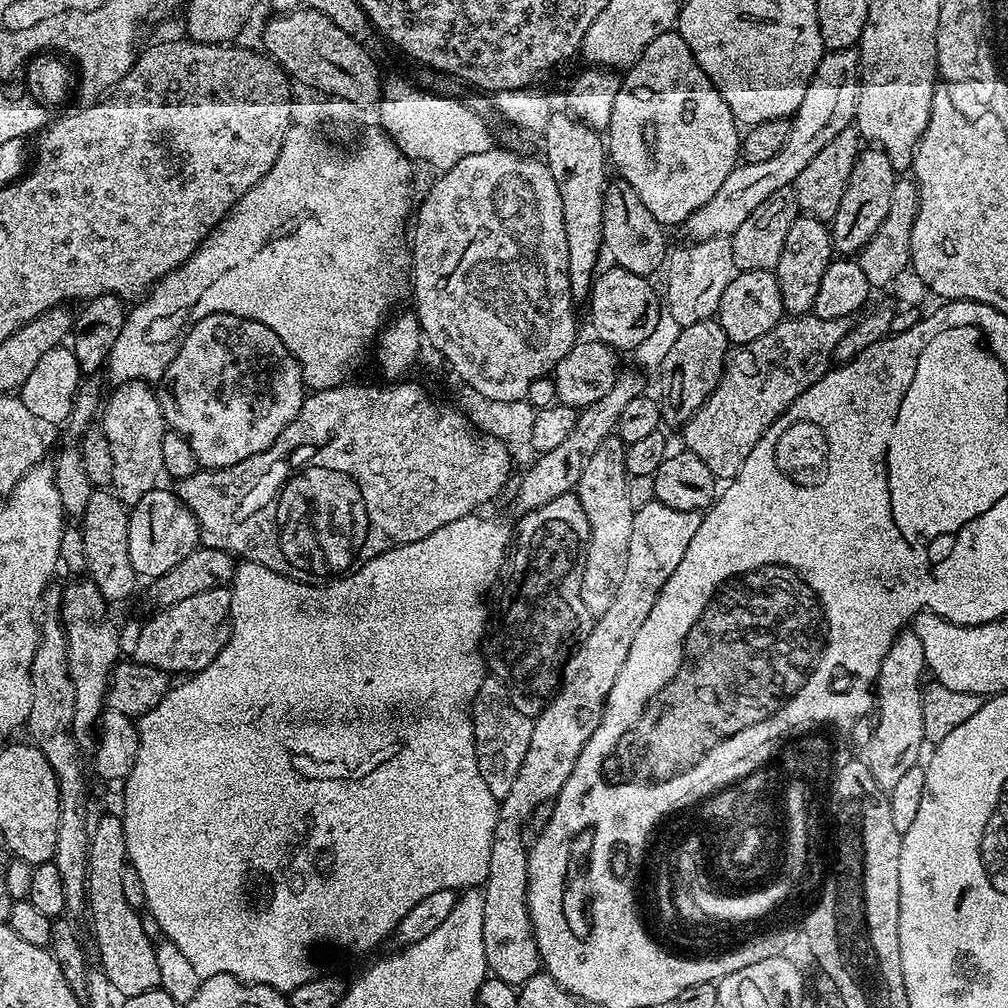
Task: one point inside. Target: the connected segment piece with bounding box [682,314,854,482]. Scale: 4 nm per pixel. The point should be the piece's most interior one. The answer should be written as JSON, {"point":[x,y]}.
{"point":[761,379]}

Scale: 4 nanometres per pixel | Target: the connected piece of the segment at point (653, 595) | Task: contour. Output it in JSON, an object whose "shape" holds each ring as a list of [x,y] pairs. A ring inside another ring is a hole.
{"shape":[[[655,499],[646,506],[635,509],[633,514],[633,525],[630,533],[629,554],[626,557],[626,574],[623,575],[622,582],[619,583],[616,593],[613,596],[613,601],[610,602],[610,608],[605,613],[601,614],[595,621],[596,625],[589,630],[584,636],[584,641],[580,645],[577,643],[571,649],[568,661],[564,663],[564,674],[560,677],[560,686],[556,689],[554,695],[547,701],[548,704],[540,713],[535,713],[532,722],[532,733],[530,734],[530,750],[526,750],[526,758],[522,758],[522,766],[518,766],[518,778],[514,778],[514,786],[510,786],[510,794],[506,794],[506,798],[499,801],[498,815],[496,817],[496,837],[492,840],[490,846],[490,870],[488,877],[484,879],[482,891],[484,891],[484,913],[480,916],[480,924],[478,930],[482,934],[482,946],[486,946],[486,962],[488,963],[489,973],[495,979],[506,982],[513,986],[525,984],[535,972],[541,971],[542,965],[540,962],[540,951],[536,945],[536,939],[532,936],[532,923],[530,922],[530,914],[528,913],[528,849],[529,845],[524,844],[524,828],[523,824],[535,814],[536,808],[540,808],[544,803],[555,801],[556,795],[562,790],[562,786],[566,786],[566,778],[570,776],[574,768],[574,762],[578,762],[578,754],[582,754],[582,746],[586,746],[586,742],[590,742],[590,734],[594,734],[594,730],[598,730],[598,722],[604,713],[604,703],[610,694],[610,686],[614,686],[614,678],[618,678],[618,670],[622,670],[622,662],[626,662],[626,654],[630,652],[630,642],[634,642],[634,634],[638,634],[638,626],[642,626],[642,622],[646,622],[646,614],[650,614],[650,610],[654,610],[654,602],[658,598],[658,594],[662,590],[662,586],[666,586],[666,582],[670,578],[670,574],[674,574],[674,570],[678,570],[678,562],[682,562],[682,554],[686,554],[686,546],[690,546],[694,537],[700,535],[700,521],[702,519],[699,512],[687,512],[686,510],[674,510],[665,504],[659,504]]]}

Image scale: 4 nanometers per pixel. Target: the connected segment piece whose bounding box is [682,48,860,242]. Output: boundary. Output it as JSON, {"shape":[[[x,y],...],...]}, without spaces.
{"shape":[[[856,48],[846,50],[825,51],[823,58],[818,62],[814,70],[814,78],[810,78],[810,86],[806,86],[806,94],[802,98],[802,106],[798,106],[796,115],[791,121],[788,129],[788,141],[774,154],[774,158],[769,158],[767,162],[757,164],[737,163],[736,168],[727,176],[726,182],[722,182],[722,187],[690,218],[686,218],[682,225],[682,231],[688,235],[689,241],[709,240],[715,236],[731,238],[774,194],[774,190],[795,185],[798,174],[806,170],[806,166],[822,146],[828,145],[833,138],[838,138],[842,130],[846,130],[856,119],[856,107],[858,106],[858,94],[860,93],[860,53]]]}

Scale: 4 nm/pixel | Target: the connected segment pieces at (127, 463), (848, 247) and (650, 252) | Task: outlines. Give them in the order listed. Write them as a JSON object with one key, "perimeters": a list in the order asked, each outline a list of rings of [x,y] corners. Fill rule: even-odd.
{"perimeters":[[[[131,380],[111,389],[112,397],[102,404],[102,427],[106,442],[110,442],[110,458],[114,458],[114,478],[111,491],[125,506],[137,504],[151,488],[157,487],[162,466],[162,438],[166,431],[164,415],[156,401],[156,393],[143,380]]],[[[875,146],[861,147],[854,162],[854,170],[850,170],[850,178],[846,178],[846,186],[842,190],[842,202],[838,202],[838,210],[830,222],[832,247],[840,254],[858,254],[874,238],[878,226],[886,222],[886,214],[890,214],[890,202],[894,199],[894,186],[898,179],[898,169],[886,158],[881,148]]],[[[619,178],[612,179],[609,179],[604,186],[604,205],[602,206],[603,251],[607,255],[608,252],[612,255],[611,263],[615,267],[630,270],[630,274],[651,277],[652,272],[658,271],[659,268],[661,271],[665,267],[666,257],[670,252],[670,247],[668,248],[664,242],[665,225],[660,224],[658,218],[654,218],[654,214],[650,214],[650,210],[646,210],[646,206],[642,206],[642,198],[638,198],[638,194],[634,194],[634,186],[630,186],[630,182]]]]}

